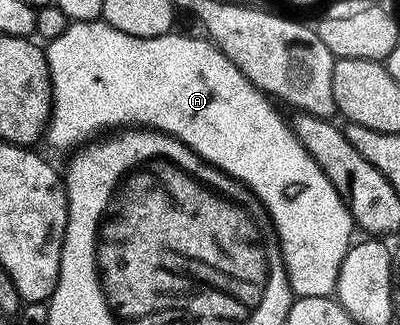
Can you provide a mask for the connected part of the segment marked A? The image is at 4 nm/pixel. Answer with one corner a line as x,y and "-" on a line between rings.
103,19
77,20
69,23
61,36
51,37
46,44
46,55
48,57
48,69
52,79
52,118
48,121
46,129
46,140
49,140
56,148
68,148
75,150
85,142
107,133
109,130
124,130
129,126
139,126
145,130
153,132
162,132
165,136
175,136
176,139
197,152
207,164
212,164
221,171
227,171
233,178
242,178
243,183
251,187
253,193
256,193
257,199
263,204
268,218
272,222
277,239
280,241
280,253
284,258
284,269
288,274
288,284
297,297
301,296
332,296
336,291
338,282
339,267
342,266
342,260
354,237
354,221
352,215
348,213
348,207
344,205
344,200
334,190
330,178
322,174
318,162
310,158
310,154
302,146
302,142
292,133
291,123
287,119
276,113
277,105
265,93
256,88
246,77
241,74
226,58
226,54
221,52
215,44
207,39
199,40
196,36
176,36
169,34
166,36
155,36
154,38
138,38
137,36
127,36
122,34
122,30
114,30
114,26
104,23

